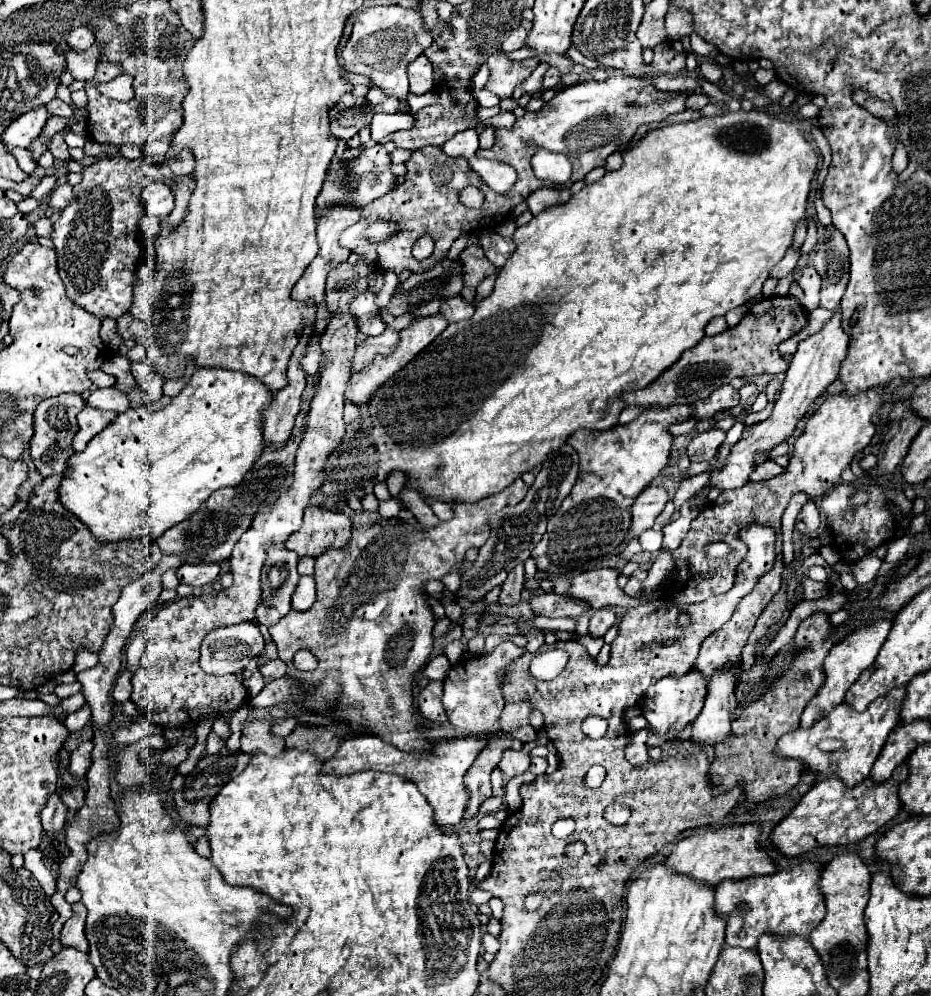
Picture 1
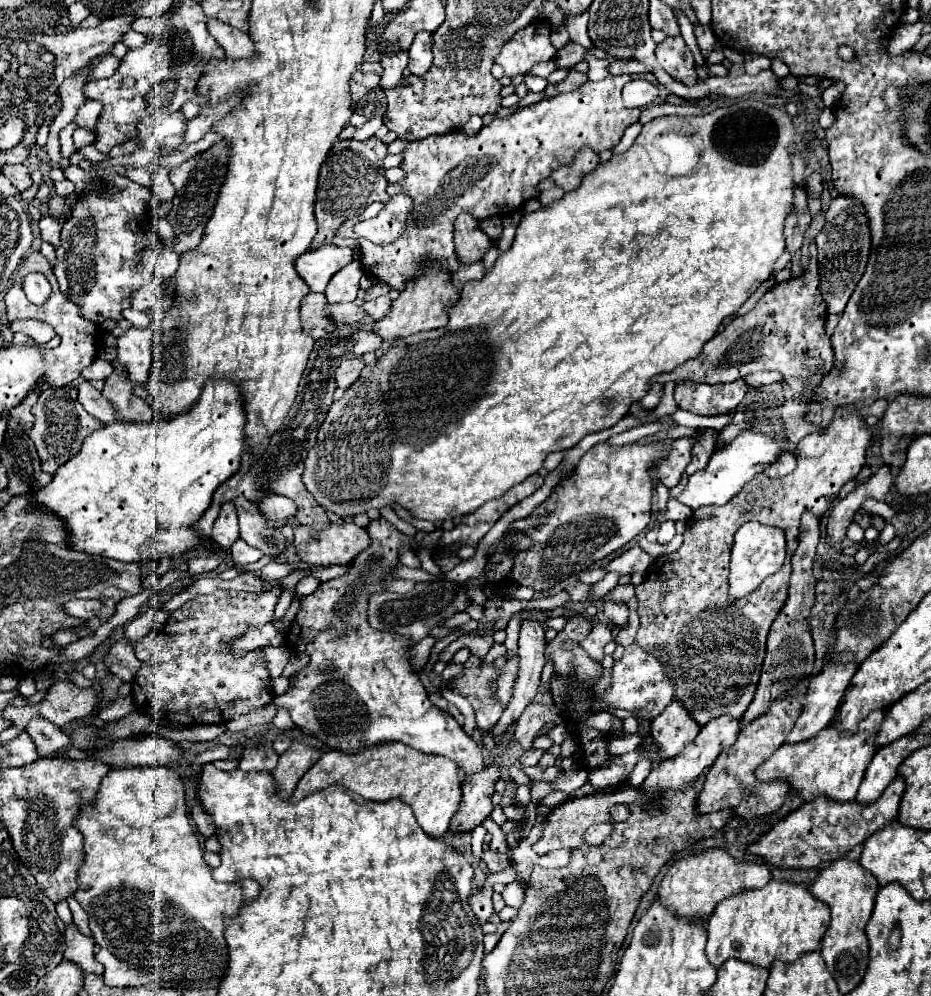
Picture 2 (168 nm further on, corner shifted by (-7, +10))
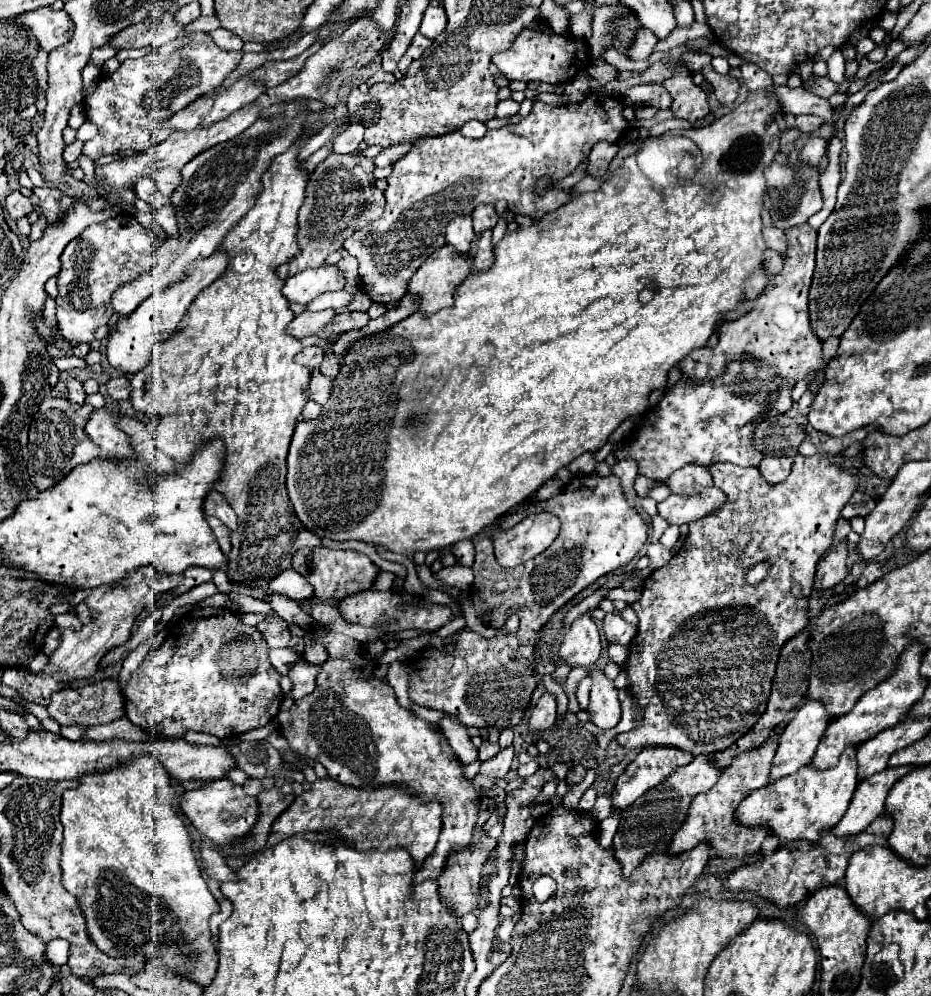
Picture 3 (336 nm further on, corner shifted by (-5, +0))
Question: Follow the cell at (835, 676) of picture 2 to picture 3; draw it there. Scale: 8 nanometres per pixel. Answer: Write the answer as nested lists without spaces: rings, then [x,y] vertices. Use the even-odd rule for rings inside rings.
[[[815,699],[807,701],[807,703],[797,711],[795,719],[793,719],[791,723],[787,723],[785,731],[783,731],[781,737],[779,737],[779,749],[777,749],[775,759],[773,759],[773,765],[771,765],[771,777],[769,777],[769,781],[781,779],[783,775],[791,775],[791,773],[795,773],[799,767],[807,765],[807,763],[813,759],[813,755],[815,755],[815,751],[817,751],[817,745],[819,745],[819,741],[821,741],[827,725],[829,725],[829,713],[827,713],[825,703],[823,703],[823,701],[815,701]]]

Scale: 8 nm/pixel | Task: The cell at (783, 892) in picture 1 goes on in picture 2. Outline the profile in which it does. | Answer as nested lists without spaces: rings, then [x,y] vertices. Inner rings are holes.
[[[773,879],[763,889],[737,893],[717,905],[715,913],[707,921],[709,937],[705,953],[709,957],[709,963],[717,969],[729,957],[771,969],[771,963],[775,959],[793,963],[803,953],[817,951],[827,925],[829,909],[825,909],[825,903],[817,901],[809,889],[803,885]]]

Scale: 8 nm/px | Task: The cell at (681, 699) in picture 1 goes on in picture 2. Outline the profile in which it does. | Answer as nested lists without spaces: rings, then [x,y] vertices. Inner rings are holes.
[[[673,701],[659,717],[651,721],[649,737],[659,747],[659,759],[669,759],[681,753],[681,749],[697,737],[701,727],[695,719],[685,711],[679,701]]]

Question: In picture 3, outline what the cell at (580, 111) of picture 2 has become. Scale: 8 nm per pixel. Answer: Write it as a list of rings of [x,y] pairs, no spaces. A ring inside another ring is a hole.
[[[589,95],[583,103],[575,107],[565,107],[565,105],[549,107],[547,103],[535,101],[533,111],[529,113],[527,119],[521,119],[517,125],[507,125],[503,129],[487,131],[483,139],[467,139],[459,131],[453,131],[451,135],[441,135],[435,139],[419,139],[419,143],[413,143],[409,153],[393,165],[393,173],[387,177],[389,187],[385,191],[387,205],[383,215],[343,243],[349,255],[355,255],[359,261],[361,285],[363,291],[371,297],[371,301],[387,305],[389,301],[397,301],[407,293],[407,279],[433,251],[445,245],[445,237],[443,237],[445,227],[447,221],[453,219],[453,215],[471,215],[477,205],[495,205],[499,199],[505,199],[511,207],[511,213],[515,215],[521,213],[539,219],[541,215],[555,211],[567,201],[571,201],[571,197],[567,197],[567,191],[549,187],[543,195],[537,195],[535,187],[541,177],[551,177],[553,181],[557,181],[573,173],[587,159],[591,147],[597,141],[617,143],[625,135],[627,131],[627,119],[623,117],[625,103],[617,97],[607,97],[607,99],[603,97],[605,95]],[[367,231],[375,233],[375,239],[369,249],[365,249],[365,245],[359,245],[359,237],[365,235]]]

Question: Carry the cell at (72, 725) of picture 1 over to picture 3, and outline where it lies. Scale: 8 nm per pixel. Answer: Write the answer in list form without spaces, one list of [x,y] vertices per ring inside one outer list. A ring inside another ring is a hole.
[[[42,652],[37,653],[35,657],[25,665],[24,668],[26,668],[28,671],[31,671],[31,673],[39,673],[45,665],[48,664],[48,657],[44,655]]]

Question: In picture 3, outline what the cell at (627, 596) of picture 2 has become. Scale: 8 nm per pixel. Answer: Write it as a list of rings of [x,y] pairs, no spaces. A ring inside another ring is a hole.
[[[607,613],[605,615],[605,629],[603,635],[609,643],[631,643],[635,637],[635,625],[627,623],[621,613]]]

